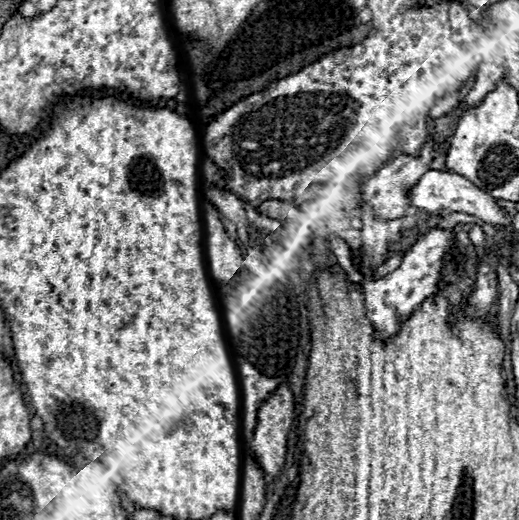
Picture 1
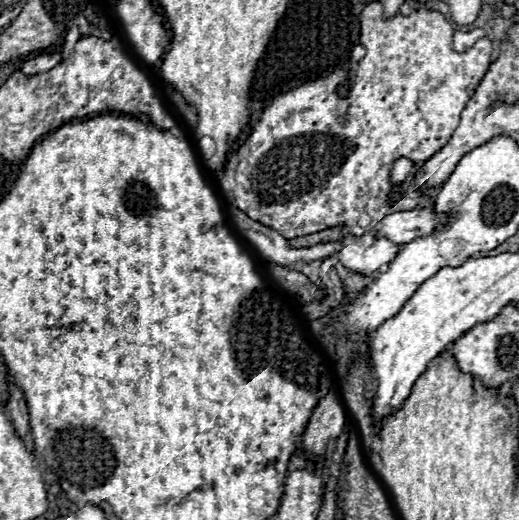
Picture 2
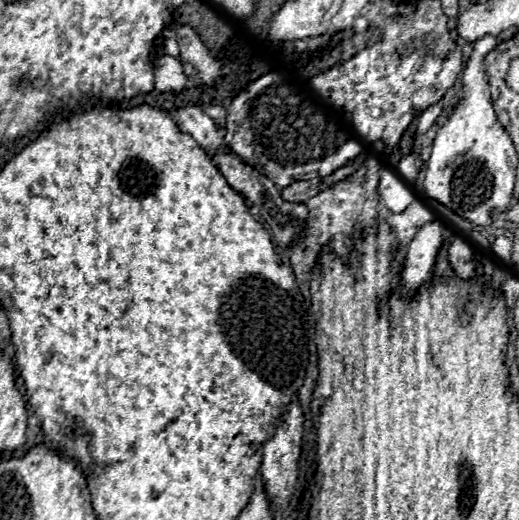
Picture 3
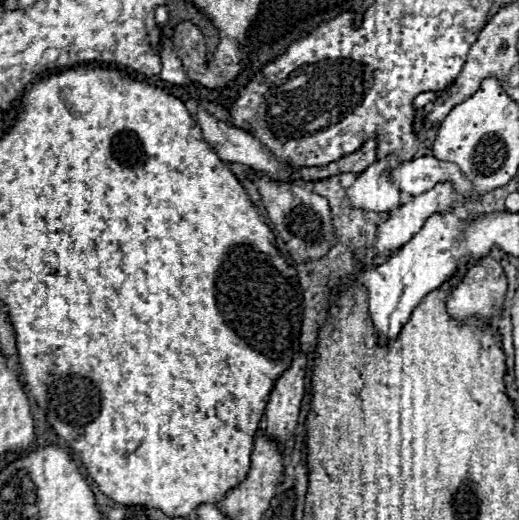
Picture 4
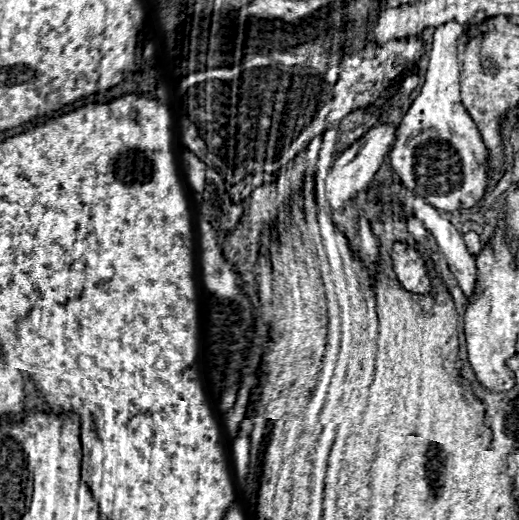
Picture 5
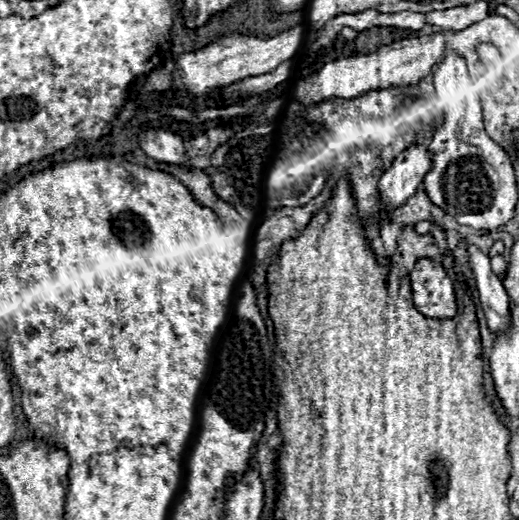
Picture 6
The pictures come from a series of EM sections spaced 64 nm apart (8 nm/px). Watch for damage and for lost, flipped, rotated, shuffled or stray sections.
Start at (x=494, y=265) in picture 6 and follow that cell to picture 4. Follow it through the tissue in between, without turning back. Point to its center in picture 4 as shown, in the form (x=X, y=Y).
(x=516, y=202)

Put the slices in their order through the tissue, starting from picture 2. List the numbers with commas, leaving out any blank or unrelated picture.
2, 4, 1, 3, 5, 6

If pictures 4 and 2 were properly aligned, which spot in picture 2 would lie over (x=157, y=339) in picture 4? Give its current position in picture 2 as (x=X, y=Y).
(x=172, y=397)

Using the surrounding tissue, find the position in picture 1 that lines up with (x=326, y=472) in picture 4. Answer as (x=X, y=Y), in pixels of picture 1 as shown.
(x=315, y=482)

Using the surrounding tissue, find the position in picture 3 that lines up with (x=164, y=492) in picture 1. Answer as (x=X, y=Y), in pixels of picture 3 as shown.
(x=141, y=514)

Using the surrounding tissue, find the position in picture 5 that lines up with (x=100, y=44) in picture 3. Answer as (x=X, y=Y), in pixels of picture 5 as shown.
(x=89, y=38)

